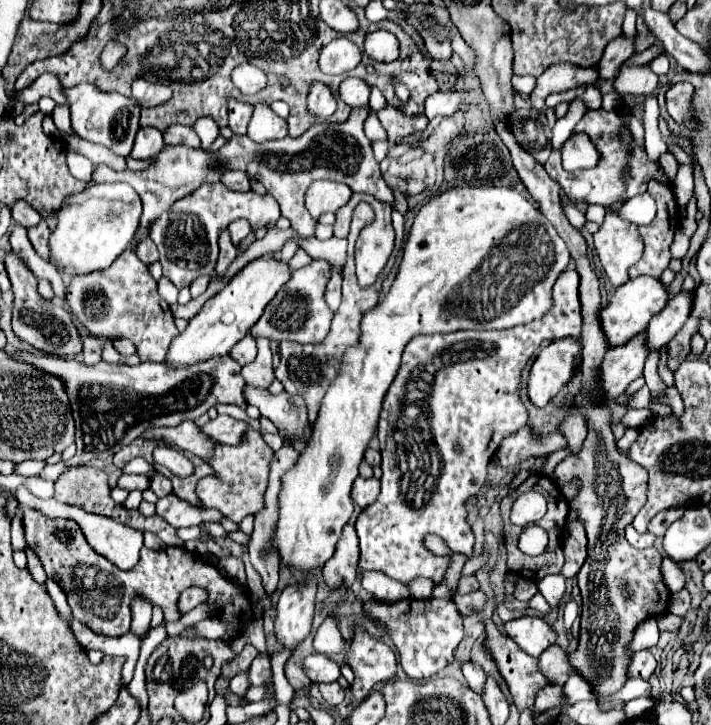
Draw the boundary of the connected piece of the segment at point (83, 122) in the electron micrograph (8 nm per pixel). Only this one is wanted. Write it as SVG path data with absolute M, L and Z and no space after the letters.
M76 85L72 89L62 89L62 93L70 105L72 131L78 137L90 143L100 143L116 155L130 155L134 137L138 133L138 99L134 95L124 97L120 93L104 93L94 85Z

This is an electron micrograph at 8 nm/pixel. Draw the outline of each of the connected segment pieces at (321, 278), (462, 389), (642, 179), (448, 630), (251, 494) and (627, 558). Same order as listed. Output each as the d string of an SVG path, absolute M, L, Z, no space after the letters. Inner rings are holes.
M314 259L310 265L292 271L292 279L288 279L288 283L276 293L276 299L272 299L272 303L268 303L268 307L264 309L264 315L260 317L260 321L252 327L252 335L262 335L262 337L270 337L272 341L296 341L296 343L320 343L328 331L330 331L330 323L332 323L332 309L326 305L324 301L324 291L326 291L326 283L330 281L330 269L332 265L326 259Z
M566 269L554 285L554 307L540 321L504 331L454 331L446 335L420 335L406 345L400 371L388 391L378 423L384 473L382 491L356 521L356 531L360 537L360 569L384 571L402 583L416 577L428 577L438 585L446 575L450 557L432 555L422 543L426 533L440 535L454 553L462 553L466 557L472 555L474 531L468 525L468 511L464 503L468 497L478 495L484 485L488 485L488 465L502 439L526 425L528 413L520 403L518 383L520 371L532 353L542 345L544 339L556 341L581 334L578 283L580 279L576 269Z
M596 109L596 111L586 111L586 115L580 119L580 123L574 127L572 135L576 133L586 133L590 137L590 141L594 143L594 147L598 149L600 153L600 161L594 169L580 169L580 171L564 171L562 169L562 161L560 161L560 147L552 151L550 159L546 161L546 171L552 179L556 179L566 197L572 201L572 203L600 203L604 207L616 203L616 201L624 201L624 199L630 199L634 195L640 195L646 191L646 185L650 179L656 179L660 183L668 183L662 167L658 163L652 163L648 157L646 157L646 151L640 149L636 145L636 141L632 141L634 145L634 151L628 153L624 143L620 141L620 135L618 135L618 129L620 129L620 115L614 113L614 111L604 111L604 109ZM624 167L630 167L630 173L626 177L622 177L622 171Z
M368 599L364 603L364 611L372 621L384 625L400 653L400 665L408 677L428 679L454 661L454 651L462 641L462 615L452 599L410 599L406 603L376 603Z
M248 429L240 445L214 447L214 453L208 465L214 469L214 475L202 477L196 485L196 495L204 509L218 509L226 519L240 523L246 515L256 515L264 507L264 493L268 487L268 463L274 457L274 451L264 443L262 433Z
M584 399L586 411L588 411L588 437L582 445L582 451L576 455L566 457L554 471L552 481L556 485L564 485L572 477L582 479L580 495L570 503L570 507L578 509L580 521L584 523L584 529L588 533L588 559L584 567L578 573L578 587L582 591L582 615L580 615L580 639L576 653L568 653L570 667L574 671L580 671L584 679L590 679L592 689L596 691L596 699L602 699L606 695L612 695L618 691L626 681L626 669L632 659L632 651L628 651L628 643L632 641L632 631L650 617L658 617L668 613L668 589L662 581L662 555L656 549L634 549L626 537L624 529L630 525L640 511L640 507L646 503L646 489L648 489L648 473L644 467L630 461L626 455L618 453L614 435L610 431L610 411L598 403L592 403L596 399Z

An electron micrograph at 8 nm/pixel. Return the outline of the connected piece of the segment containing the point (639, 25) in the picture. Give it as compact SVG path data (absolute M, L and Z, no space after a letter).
M641 15L637 16L636 29L638 36L635 43L635 51L636 53L642 53L643 51L654 45L657 39L654 34L649 31Z

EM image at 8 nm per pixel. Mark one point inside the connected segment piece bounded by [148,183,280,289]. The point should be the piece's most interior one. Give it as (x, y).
(186, 235)

